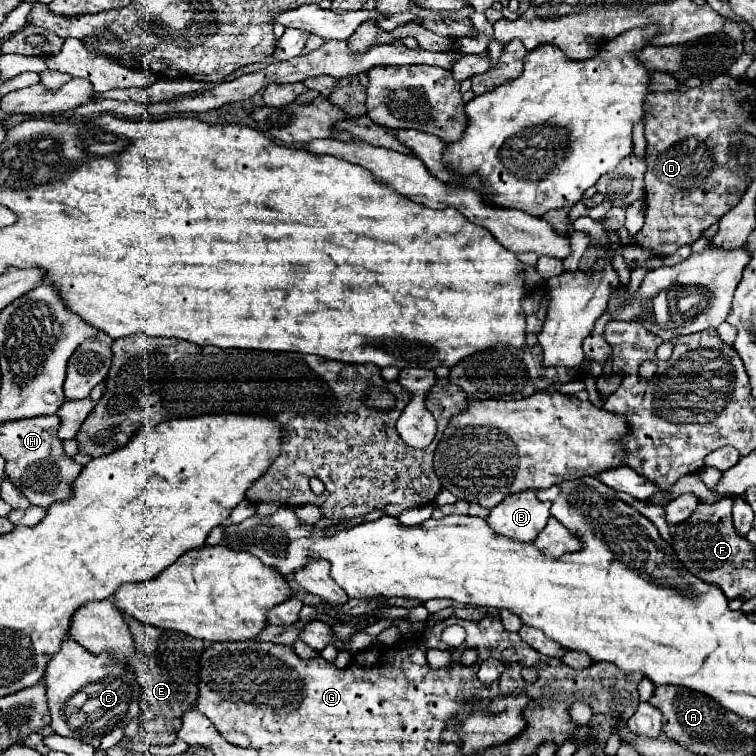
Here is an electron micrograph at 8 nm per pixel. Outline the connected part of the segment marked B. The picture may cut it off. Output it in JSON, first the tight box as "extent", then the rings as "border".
{"extent":[487,489,549,541],"border":[[[533,489],[505,497],[491,509],[487,523],[499,535],[517,541],[535,541],[549,519],[549,501],[539,501]]]}

